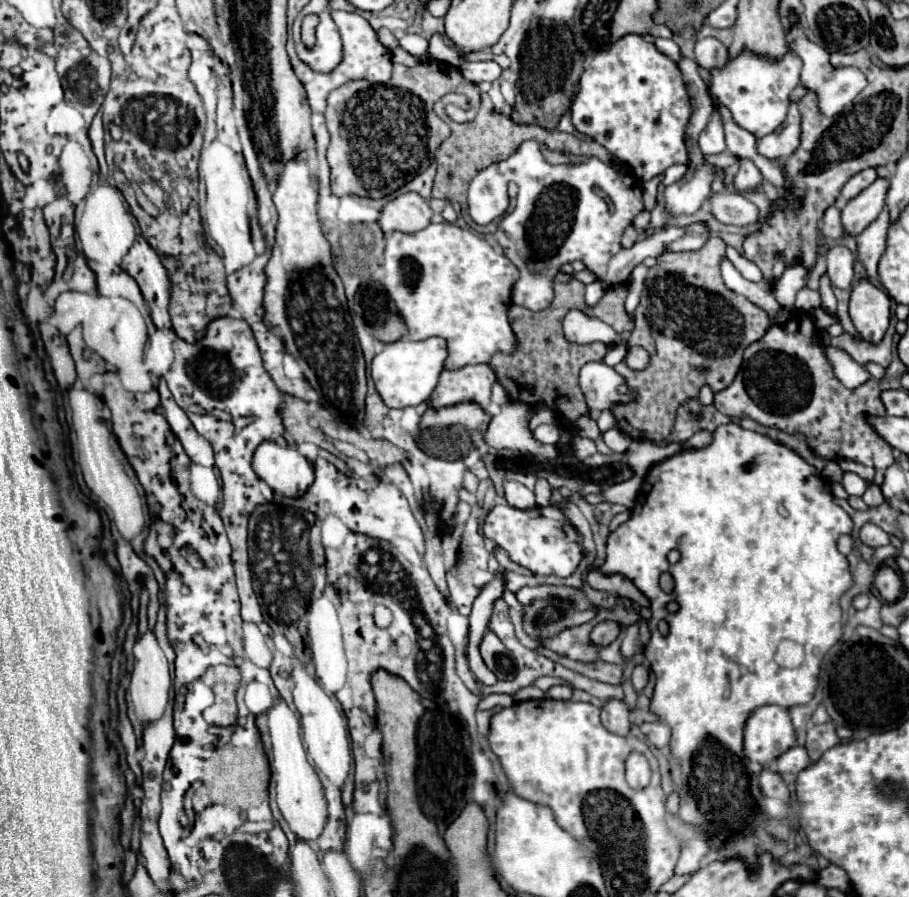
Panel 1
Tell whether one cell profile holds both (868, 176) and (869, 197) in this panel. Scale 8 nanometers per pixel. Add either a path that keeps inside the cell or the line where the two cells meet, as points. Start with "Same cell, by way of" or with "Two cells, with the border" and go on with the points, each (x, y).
Two cells, with the border (844, 202), (850, 201), (854, 196), (858, 196), (864, 188), (868, 188), (872, 182), (876, 181), (876, 178), (879, 178)

